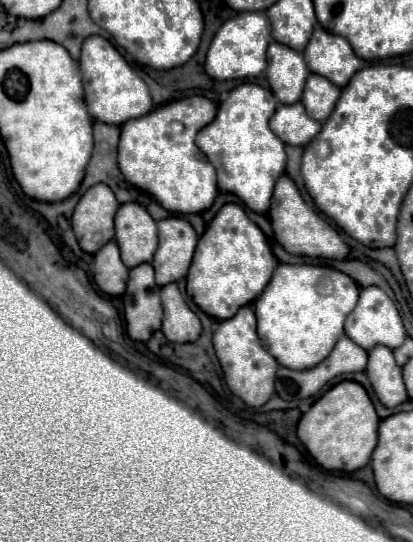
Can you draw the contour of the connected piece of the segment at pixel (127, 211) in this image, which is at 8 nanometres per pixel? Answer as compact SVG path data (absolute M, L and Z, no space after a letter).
M130 201L120 205L114 225L116 243L126 267L136 267L140 263L152 261L152 255L158 247L156 221L140 203Z

